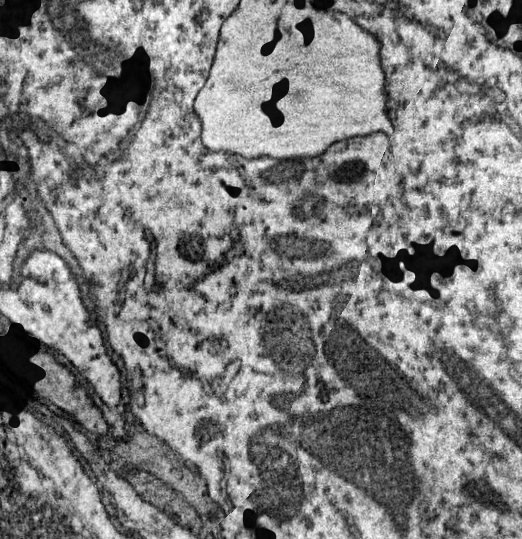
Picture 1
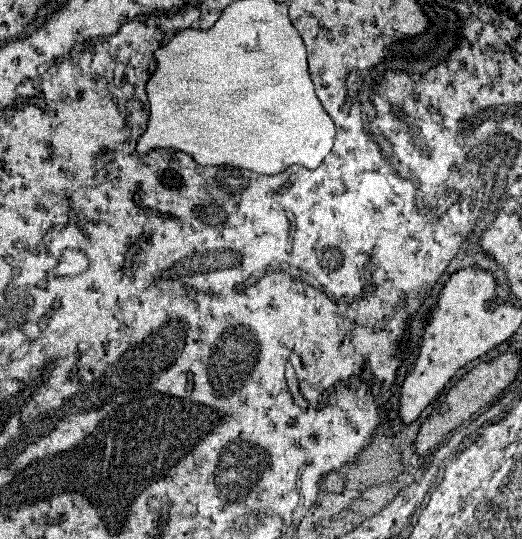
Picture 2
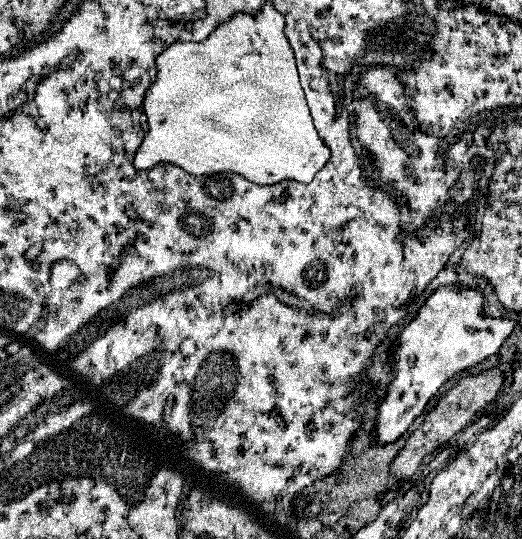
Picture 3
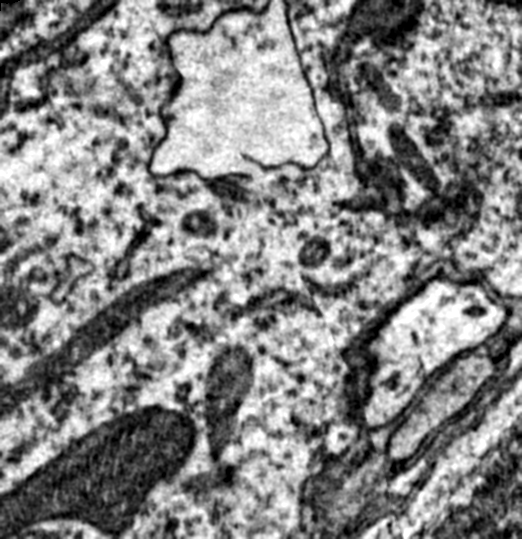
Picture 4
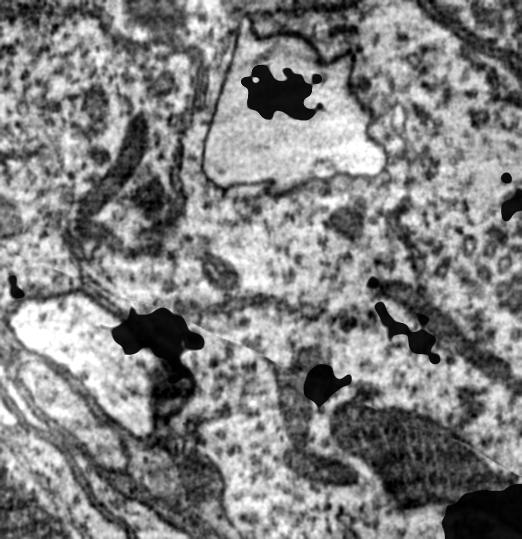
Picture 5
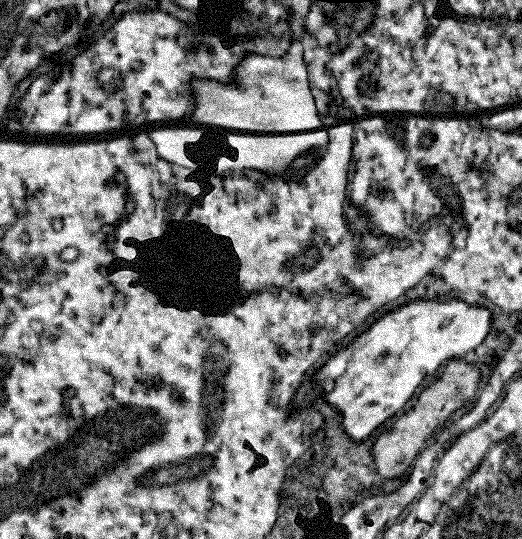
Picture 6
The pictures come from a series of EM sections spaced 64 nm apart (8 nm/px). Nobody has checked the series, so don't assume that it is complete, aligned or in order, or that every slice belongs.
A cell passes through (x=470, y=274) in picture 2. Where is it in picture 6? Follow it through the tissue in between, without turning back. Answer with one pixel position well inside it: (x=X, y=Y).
(x=379, y=373)

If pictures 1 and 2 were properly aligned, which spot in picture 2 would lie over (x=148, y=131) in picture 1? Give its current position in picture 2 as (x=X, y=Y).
(x=379, y=142)

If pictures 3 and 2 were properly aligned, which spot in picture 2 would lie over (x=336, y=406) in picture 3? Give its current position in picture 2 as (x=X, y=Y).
(x=348, y=390)

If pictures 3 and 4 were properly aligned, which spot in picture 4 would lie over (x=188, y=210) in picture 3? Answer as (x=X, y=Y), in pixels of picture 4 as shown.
(x=200, y=210)

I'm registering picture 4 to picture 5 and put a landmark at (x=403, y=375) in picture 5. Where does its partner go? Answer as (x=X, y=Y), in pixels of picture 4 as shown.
(x=135, y=380)

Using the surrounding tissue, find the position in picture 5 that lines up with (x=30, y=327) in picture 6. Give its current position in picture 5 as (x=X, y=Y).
(x=502, y=342)

